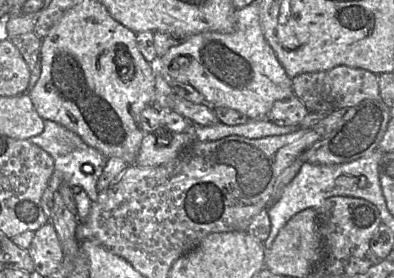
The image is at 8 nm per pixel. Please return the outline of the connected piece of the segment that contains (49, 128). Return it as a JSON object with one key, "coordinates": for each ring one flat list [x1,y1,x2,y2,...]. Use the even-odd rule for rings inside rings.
{"coordinates":[[44,120,43,132,28,140,46,151,53,158,54,171,48,185,52,193,57,191,60,185,65,183,71,187,80,186,92,202,97,200,99,192,96,184,107,164,108,158,106,156,97,149,87,145,81,138,79,139,68,129,63,128,62,125,51,120],[84,164,90,164,93,167,93,172,89,174,83,173,81,167]]}

